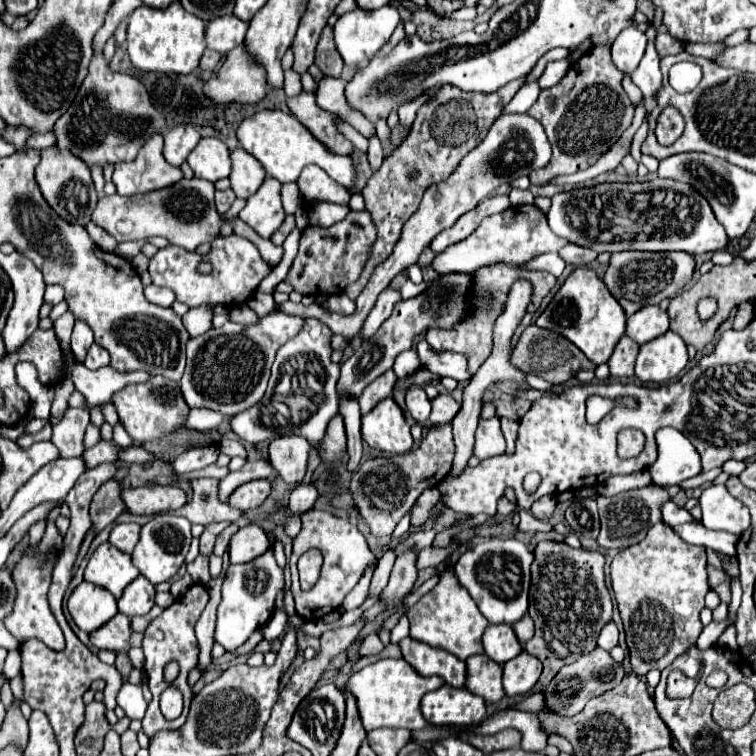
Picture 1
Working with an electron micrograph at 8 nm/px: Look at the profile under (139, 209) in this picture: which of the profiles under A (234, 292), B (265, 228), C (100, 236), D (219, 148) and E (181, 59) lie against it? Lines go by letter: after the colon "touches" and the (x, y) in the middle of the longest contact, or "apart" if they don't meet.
A: touches (256, 247)
B: touches (252, 228)
C: touches (105, 230)
D: touches (204, 178)
E: apart

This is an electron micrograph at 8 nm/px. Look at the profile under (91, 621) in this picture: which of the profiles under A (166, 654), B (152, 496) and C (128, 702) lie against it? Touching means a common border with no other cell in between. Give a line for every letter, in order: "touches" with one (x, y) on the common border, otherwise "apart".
A: apart
B: apart
C: apart

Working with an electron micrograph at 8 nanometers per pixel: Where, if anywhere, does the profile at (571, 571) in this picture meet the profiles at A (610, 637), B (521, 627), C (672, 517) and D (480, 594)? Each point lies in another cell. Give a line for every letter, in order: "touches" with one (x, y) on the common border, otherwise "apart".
A: touches (601, 631)
B: touches (534, 627)
C: apart
D: touches (529, 581)

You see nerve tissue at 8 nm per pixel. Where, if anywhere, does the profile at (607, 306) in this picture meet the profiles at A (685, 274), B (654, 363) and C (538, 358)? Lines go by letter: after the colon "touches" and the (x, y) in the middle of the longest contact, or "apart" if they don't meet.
A: touches (613, 296)
B: apart
C: touches (569, 340)

